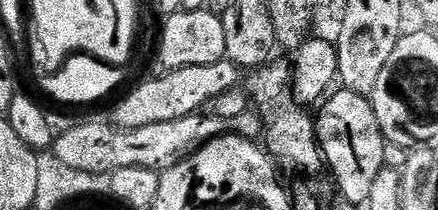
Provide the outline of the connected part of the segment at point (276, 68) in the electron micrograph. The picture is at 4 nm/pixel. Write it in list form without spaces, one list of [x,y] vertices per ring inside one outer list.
[[[272,61],[258,69],[252,70],[250,72],[251,87],[249,86],[249,95],[261,116],[261,127],[265,132],[265,139],[267,135],[265,147],[272,160],[278,161],[280,164],[283,162],[291,171],[304,171],[307,175],[315,175],[319,170],[322,169],[323,171],[325,167],[322,149],[319,147],[319,142],[316,139],[316,120],[313,118],[312,113],[310,115],[307,112],[310,110],[306,106],[296,103],[294,98],[292,98],[292,74],[293,67],[290,62],[278,63],[278,61]]]

